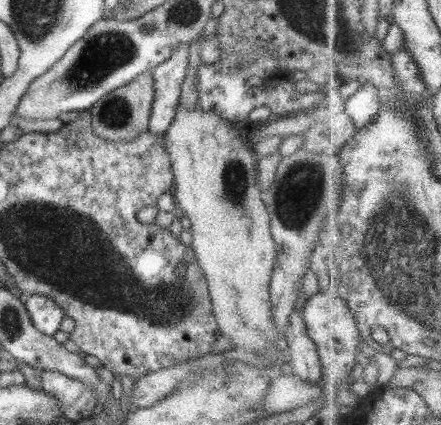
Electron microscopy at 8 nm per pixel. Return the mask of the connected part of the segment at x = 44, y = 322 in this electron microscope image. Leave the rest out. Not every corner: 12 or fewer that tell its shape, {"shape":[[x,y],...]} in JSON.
{"shape":[[45,295],[23,300],[35,328],[55,335],[63,309]]}

